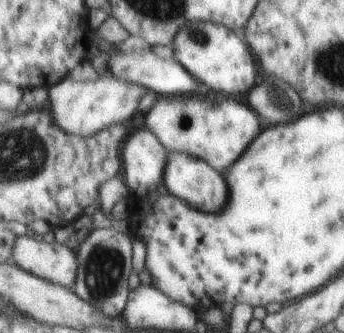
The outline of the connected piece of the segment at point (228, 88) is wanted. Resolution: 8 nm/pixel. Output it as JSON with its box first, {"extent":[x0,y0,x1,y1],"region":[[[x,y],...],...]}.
{"extent":[172,23,258,94],"region":[[[215,23],[186,24],[177,32],[172,47],[174,58],[205,88],[212,88],[224,94],[242,94],[256,86],[258,60],[237,30]]]}

